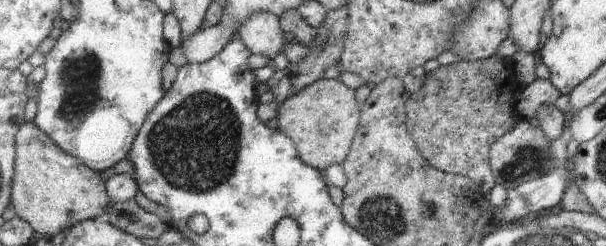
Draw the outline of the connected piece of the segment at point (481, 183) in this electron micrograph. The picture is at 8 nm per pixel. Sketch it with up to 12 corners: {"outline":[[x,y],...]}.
{"outline":[[509,58],[441,65],[406,102],[422,157],[496,184],[493,143],[519,121]]}

